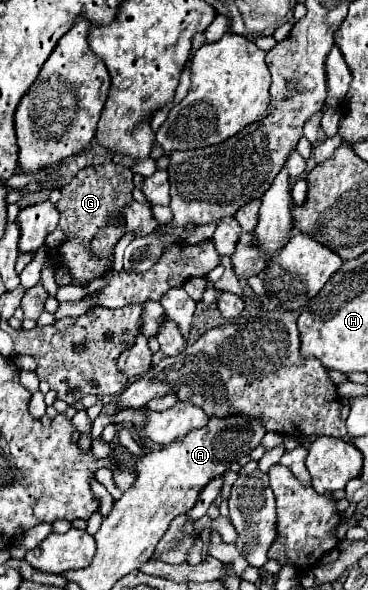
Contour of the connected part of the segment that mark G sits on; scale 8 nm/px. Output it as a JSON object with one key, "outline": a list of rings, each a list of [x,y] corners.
{"outline":[[[95,165],[81,169],[63,189],[63,197],[57,203],[57,209],[61,213],[57,229],[47,237],[47,249],[53,259],[53,263],[67,263],[71,269],[71,275],[79,281],[93,281],[101,277],[107,267],[113,263],[113,259],[97,259],[89,255],[89,243],[95,237],[95,233],[103,227],[107,227],[111,217],[117,217],[119,209],[133,203],[131,191],[133,191],[133,173],[129,167],[123,165]]]}

